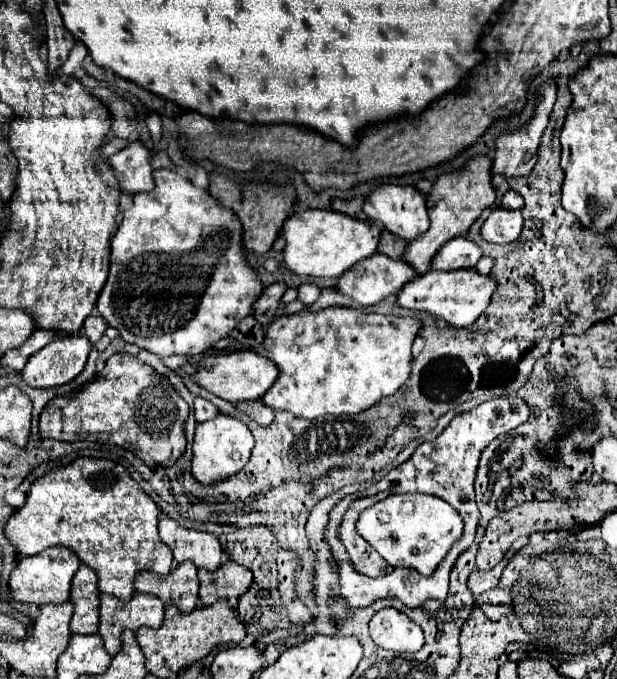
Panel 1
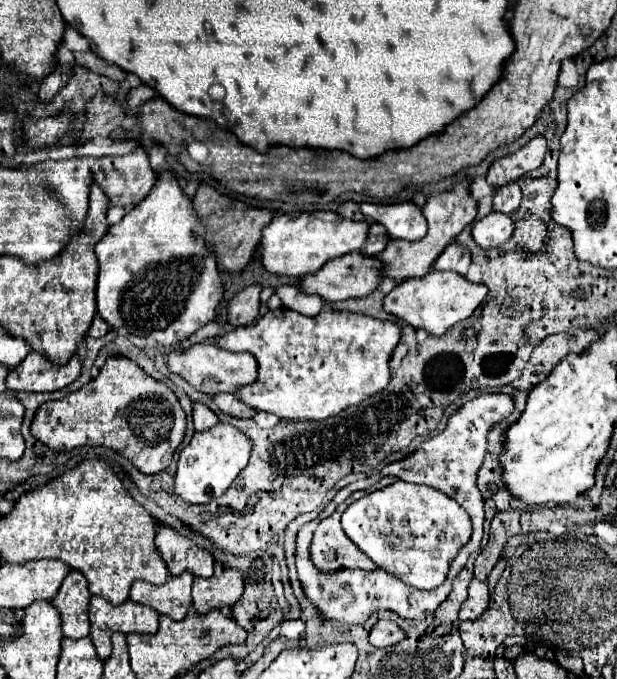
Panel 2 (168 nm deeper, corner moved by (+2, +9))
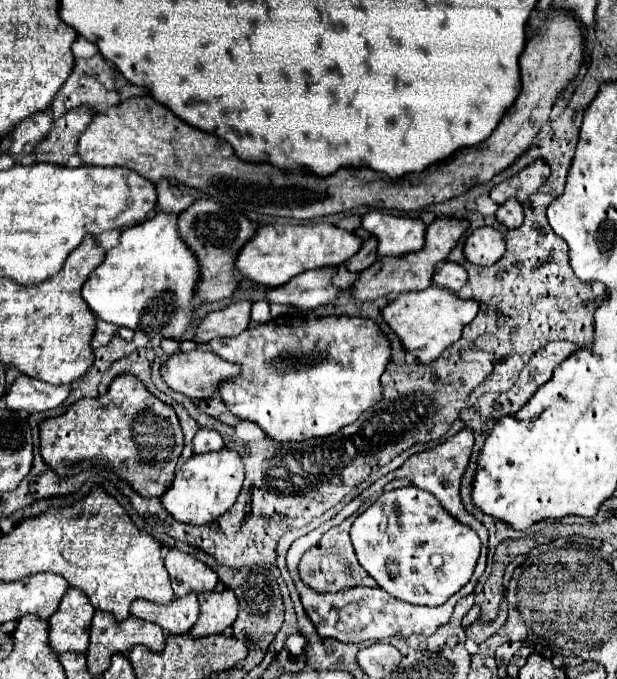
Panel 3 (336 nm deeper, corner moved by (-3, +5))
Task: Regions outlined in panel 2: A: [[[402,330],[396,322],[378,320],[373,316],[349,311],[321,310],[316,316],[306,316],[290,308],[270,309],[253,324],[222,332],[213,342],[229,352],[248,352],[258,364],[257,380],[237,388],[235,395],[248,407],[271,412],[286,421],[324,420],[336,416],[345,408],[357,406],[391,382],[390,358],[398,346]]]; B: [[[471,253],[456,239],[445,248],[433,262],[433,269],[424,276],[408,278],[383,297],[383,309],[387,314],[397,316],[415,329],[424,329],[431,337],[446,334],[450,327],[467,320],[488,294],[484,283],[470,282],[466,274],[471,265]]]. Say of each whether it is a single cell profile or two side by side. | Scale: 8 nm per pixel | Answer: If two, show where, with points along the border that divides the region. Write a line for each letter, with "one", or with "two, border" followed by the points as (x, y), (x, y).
A: one
B: two, border (433, 269), (451, 269), (465, 275)

